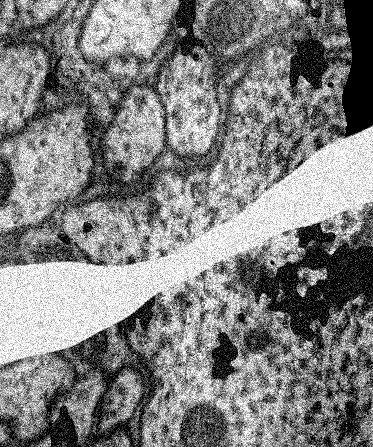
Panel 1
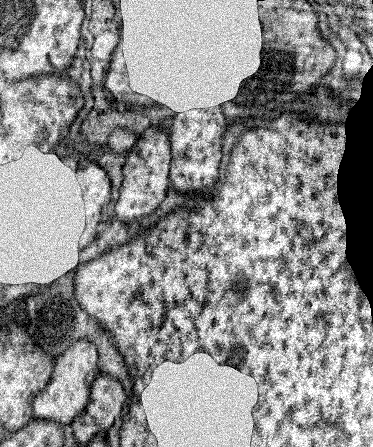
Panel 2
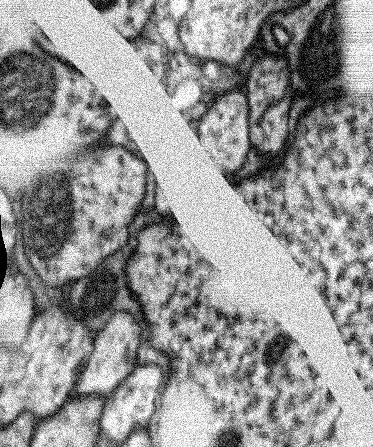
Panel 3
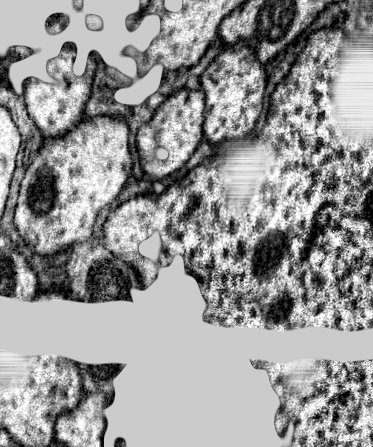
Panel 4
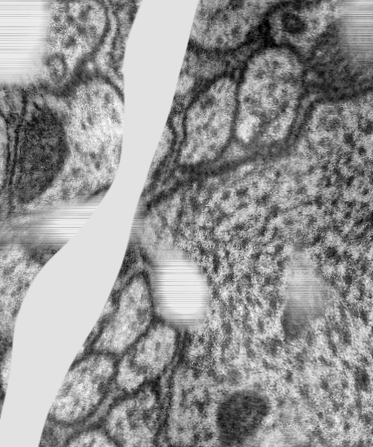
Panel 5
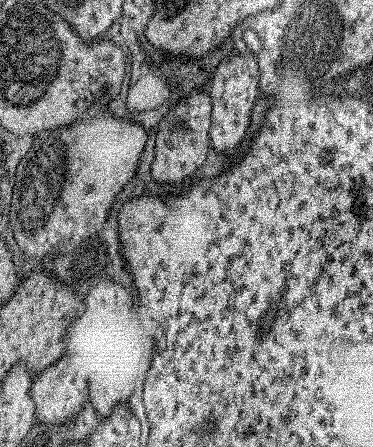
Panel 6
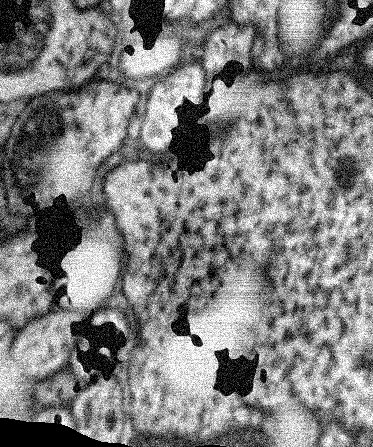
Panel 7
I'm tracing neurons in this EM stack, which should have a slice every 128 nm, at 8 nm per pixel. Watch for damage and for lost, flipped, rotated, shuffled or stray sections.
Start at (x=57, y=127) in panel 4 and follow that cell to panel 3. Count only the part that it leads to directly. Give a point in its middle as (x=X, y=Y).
(x=36, y=110)

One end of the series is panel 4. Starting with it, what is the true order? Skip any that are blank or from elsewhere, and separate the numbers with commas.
4, 1, 2, 5, 3, 6, 7

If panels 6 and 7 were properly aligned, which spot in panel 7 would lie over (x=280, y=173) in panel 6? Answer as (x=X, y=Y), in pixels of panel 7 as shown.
(x=270, y=146)

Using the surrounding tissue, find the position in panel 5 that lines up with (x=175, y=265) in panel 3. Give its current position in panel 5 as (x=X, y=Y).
(x=194, y=218)

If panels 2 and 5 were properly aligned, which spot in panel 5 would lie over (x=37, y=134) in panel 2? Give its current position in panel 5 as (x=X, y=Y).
(x=53, y=55)

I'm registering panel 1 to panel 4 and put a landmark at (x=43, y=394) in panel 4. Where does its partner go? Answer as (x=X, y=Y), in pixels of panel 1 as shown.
(x=36, y=393)

